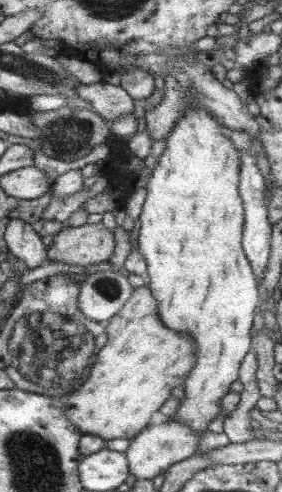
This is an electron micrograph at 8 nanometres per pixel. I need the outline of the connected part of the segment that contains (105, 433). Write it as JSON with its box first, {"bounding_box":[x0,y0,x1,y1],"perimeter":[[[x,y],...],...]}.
{"bounding_box":[63,285,197,442],"perimeter":[[[149,285],[134,289],[131,299],[106,324],[108,339],[96,354],[96,361],[89,370],[90,377],[78,387],[77,392],[63,396],[66,417],[83,435],[95,435],[106,442],[115,438],[131,440],[150,424],[151,414],[165,404],[173,388],[184,385],[190,370],[194,369],[194,363],[197,362],[197,343],[187,333],[171,330],[163,324],[151,292]]]}

